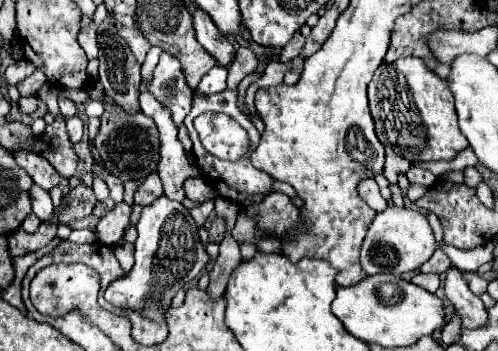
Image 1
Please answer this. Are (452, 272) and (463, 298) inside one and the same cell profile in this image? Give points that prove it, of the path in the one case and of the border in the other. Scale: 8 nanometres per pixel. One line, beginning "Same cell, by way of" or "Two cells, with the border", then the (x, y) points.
Same cell, by way of (458, 300)

